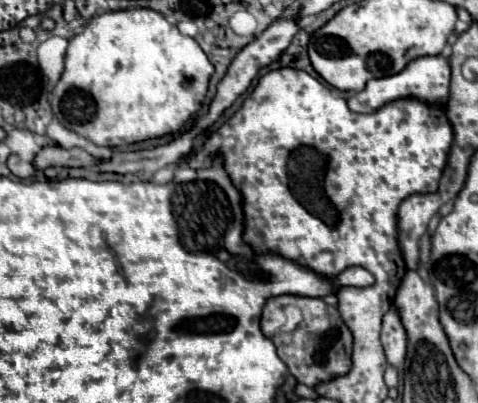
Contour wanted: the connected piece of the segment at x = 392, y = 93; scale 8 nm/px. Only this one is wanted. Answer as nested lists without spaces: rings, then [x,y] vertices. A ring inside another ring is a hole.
[[[423,56],[423,58],[415,58],[415,62],[407,64],[407,70],[395,74],[395,76],[387,76],[387,78],[377,78],[367,82],[365,90],[351,94],[347,104],[351,110],[355,112],[375,112],[379,110],[383,104],[399,100],[399,98],[417,98],[421,102],[427,104],[445,104],[447,102],[447,90],[449,90],[449,60],[443,56]]]

